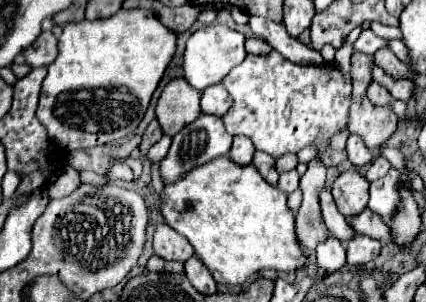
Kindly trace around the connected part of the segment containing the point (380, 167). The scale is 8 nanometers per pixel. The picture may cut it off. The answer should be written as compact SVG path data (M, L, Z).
M378 158L378 160L374 160L374 166L372 166L372 170L370 170L370 166L368 166L366 178L368 178L370 182L372 182L372 180L376 180L376 178L382 178L382 176L386 176L388 168L390 168L390 164L388 164L384 158Z

